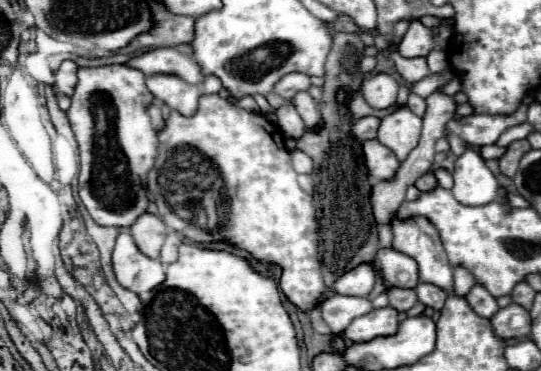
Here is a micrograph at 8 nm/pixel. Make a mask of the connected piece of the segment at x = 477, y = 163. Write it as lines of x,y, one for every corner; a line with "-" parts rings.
467,149
455,161
453,195
463,205
485,205
497,199
497,179
487,169
483,157

